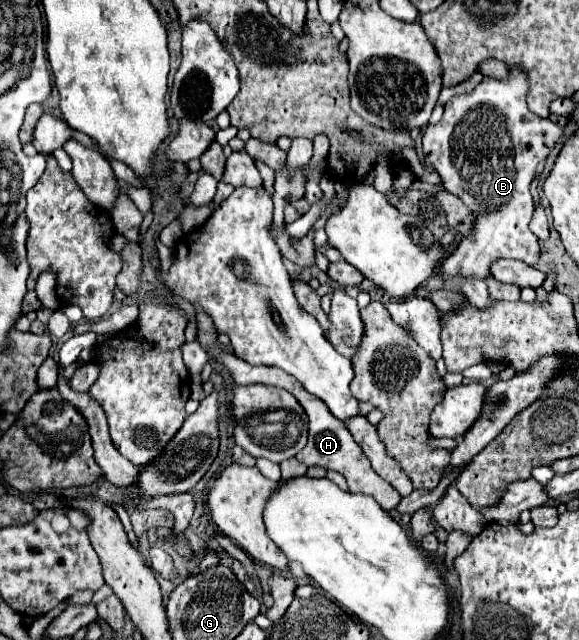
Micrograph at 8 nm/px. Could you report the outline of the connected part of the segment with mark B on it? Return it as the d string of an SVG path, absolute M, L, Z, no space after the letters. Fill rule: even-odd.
M510 67L506 79L484 77L482 83L468 95L456 95L444 105L444 115L436 125L426 125L422 135L424 159L426 165L440 173L446 191L460 197L472 213L476 213L476 225L472 237L464 237L458 249L442 263L440 273L442 281L454 277L488 277L490 265L498 259L518 259L528 265L536 265L540 257L540 245L536 235L530 231L530 219L534 213L534 201L530 195L530 183L536 171L536 165L550 155L556 141L562 137L562 127L550 119L542 119L532 113L526 105L528 95L528 77L520 67Z

